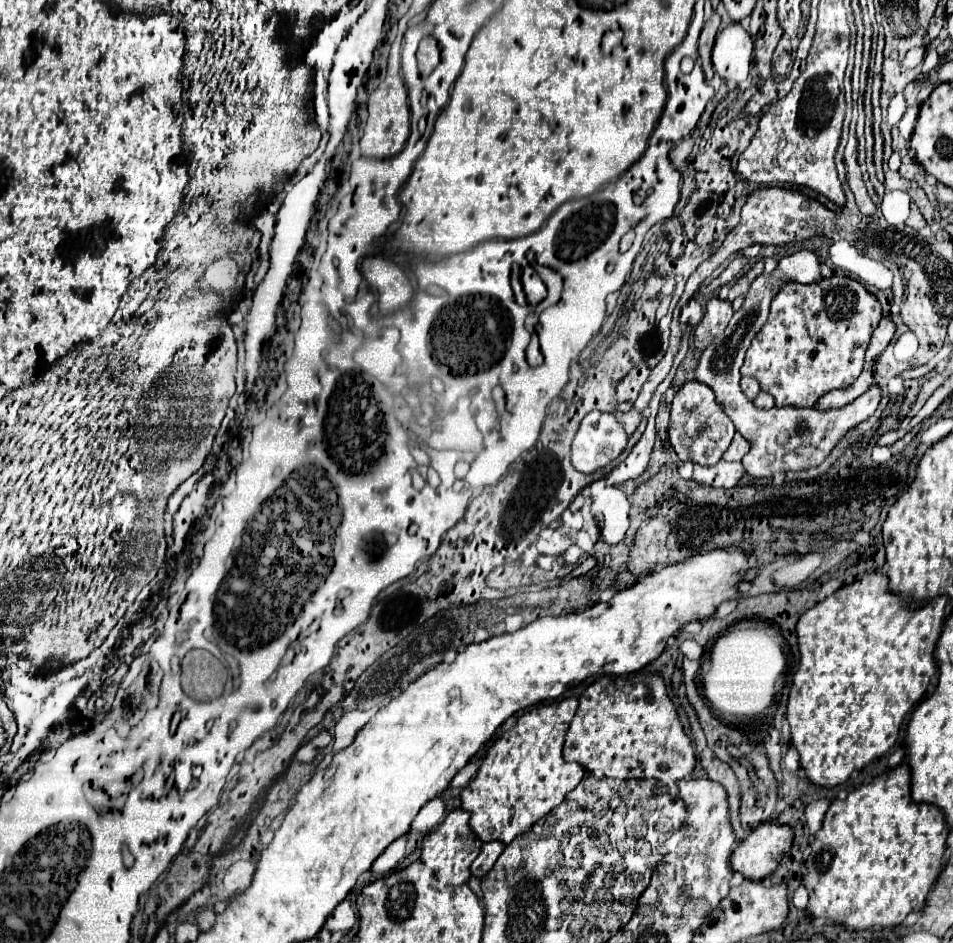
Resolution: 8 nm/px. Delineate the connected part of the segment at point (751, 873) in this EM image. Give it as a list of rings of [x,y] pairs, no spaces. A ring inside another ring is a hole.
[[[777,822],[759,824],[749,838],[739,842],[731,854],[731,870],[747,880],[763,880],[779,866],[781,858],[791,850],[793,830]]]

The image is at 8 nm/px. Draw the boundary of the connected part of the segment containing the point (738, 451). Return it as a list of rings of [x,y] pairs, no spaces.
[[[735,434],[731,446],[723,454],[723,460],[741,460],[747,452],[749,452],[749,442],[741,434]]]

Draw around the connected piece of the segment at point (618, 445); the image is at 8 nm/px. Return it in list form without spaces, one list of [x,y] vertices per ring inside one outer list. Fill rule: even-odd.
[[[593,410],[583,420],[573,438],[571,464],[583,474],[591,474],[613,462],[627,446],[627,434],[613,414]]]

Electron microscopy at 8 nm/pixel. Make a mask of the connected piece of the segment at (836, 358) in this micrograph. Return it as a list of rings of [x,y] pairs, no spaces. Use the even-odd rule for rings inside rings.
[[[831,276],[829,280],[813,284],[787,282],[773,298],[771,314],[745,354],[741,376],[757,378],[761,390],[773,394],[775,406],[813,406],[827,392],[847,388],[857,380],[863,370],[863,358],[871,332],[877,328],[881,318],[883,314],[877,298],[851,278]]]

